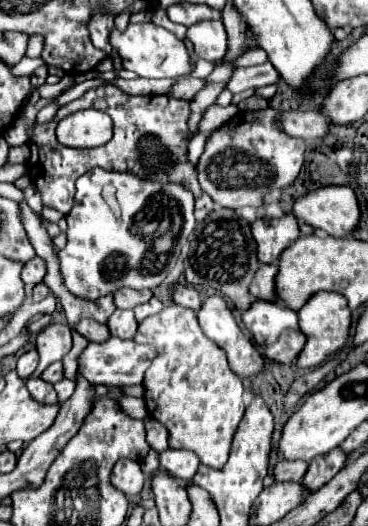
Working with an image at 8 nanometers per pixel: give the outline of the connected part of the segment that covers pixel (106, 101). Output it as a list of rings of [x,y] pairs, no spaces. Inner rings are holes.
[[[102,85],[86,91],[80,99],[58,109],[52,121],[36,125],[34,135],[30,137],[30,159],[28,169],[34,179],[36,189],[42,193],[42,203],[58,209],[62,215],[68,215],[74,201],[74,183],[80,175],[84,175],[92,167],[102,167],[110,171],[130,171],[136,177],[144,177],[148,181],[172,181],[184,185],[192,191],[196,199],[196,209],[212,209],[214,201],[200,189],[196,177],[196,165],[188,161],[188,143],[192,133],[188,129],[190,103],[180,101],[168,95],[128,95],[114,85]],[[80,109],[98,109],[112,117],[114,137],[100,147],[92,149],[72,149],[58,143],[54,129],[58,121],[70,111]]]

